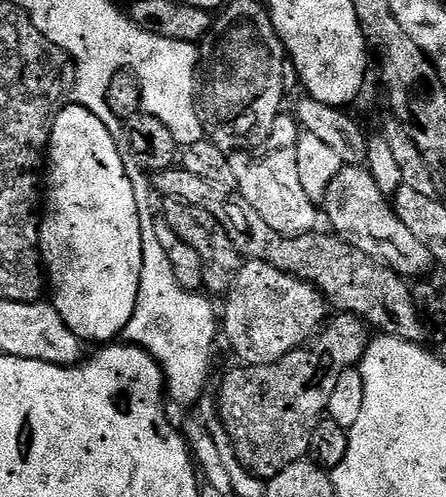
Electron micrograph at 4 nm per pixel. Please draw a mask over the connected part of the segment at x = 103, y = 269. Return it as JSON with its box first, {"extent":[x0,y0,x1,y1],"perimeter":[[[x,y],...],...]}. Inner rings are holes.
{"extent":[40,102,143,346],"perimeter":[[[75,102],[69,103],[58,114],[52,127],[52,143],[48,145],[46,160],[50,171],[46,176],[46,203],[40,222],[40,259],[44,261],[50,296],[52,292],[50,303],[79,340],[93,340],[96,346],[104,346],[125,331],[138,302],[143,250],[134,186],[127,177],[123,155],[102,118]]]}

